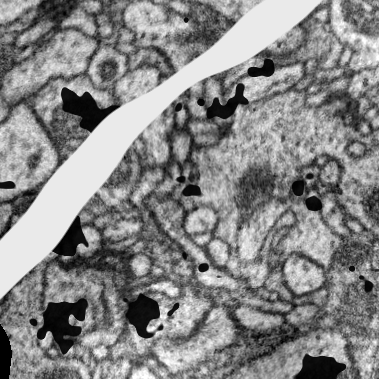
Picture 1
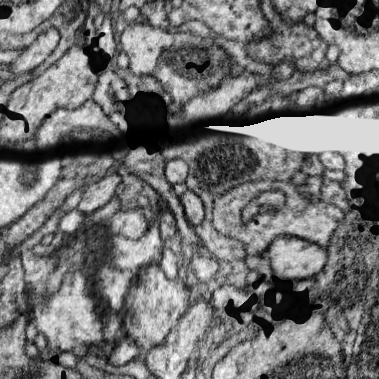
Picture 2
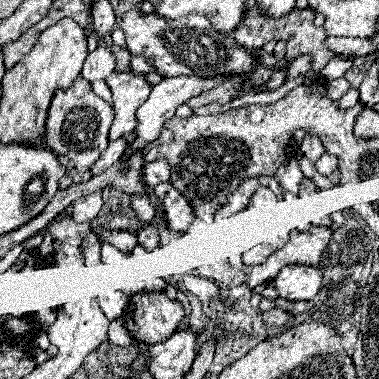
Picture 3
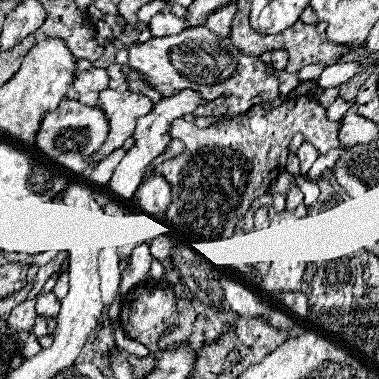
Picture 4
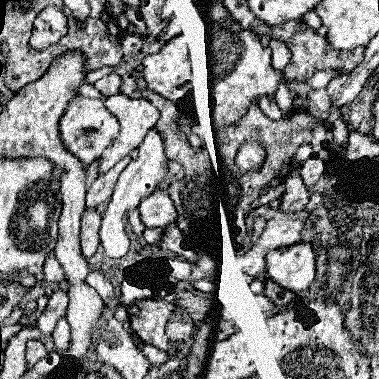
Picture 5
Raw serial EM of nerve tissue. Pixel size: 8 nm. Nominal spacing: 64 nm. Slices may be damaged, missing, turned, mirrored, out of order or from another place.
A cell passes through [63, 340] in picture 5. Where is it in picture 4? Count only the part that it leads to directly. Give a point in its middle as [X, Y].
[47, 304]

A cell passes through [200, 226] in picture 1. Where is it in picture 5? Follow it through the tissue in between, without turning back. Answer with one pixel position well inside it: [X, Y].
[159, 211]

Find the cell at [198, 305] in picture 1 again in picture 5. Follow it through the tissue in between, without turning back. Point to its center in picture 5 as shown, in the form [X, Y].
[147, 318]

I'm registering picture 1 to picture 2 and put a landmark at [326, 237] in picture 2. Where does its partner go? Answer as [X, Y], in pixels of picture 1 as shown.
[323, 258]

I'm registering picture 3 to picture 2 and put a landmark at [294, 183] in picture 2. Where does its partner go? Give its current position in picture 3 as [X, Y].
[283, 173]

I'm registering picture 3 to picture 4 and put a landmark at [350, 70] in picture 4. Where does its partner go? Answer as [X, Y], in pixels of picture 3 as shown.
[351, 63]

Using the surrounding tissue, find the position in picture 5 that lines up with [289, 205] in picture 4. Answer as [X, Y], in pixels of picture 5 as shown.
[292, 207]

